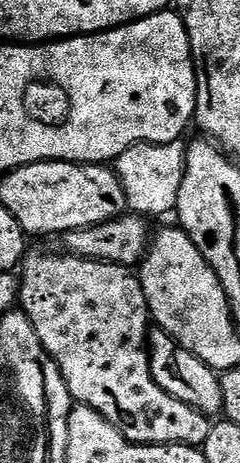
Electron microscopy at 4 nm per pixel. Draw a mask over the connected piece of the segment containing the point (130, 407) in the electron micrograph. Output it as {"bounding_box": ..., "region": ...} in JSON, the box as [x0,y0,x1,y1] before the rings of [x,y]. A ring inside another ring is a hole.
{"bounding_box":[19,250,210,447],"region":[[[33,250],[26,254],[19,268],[19,307],[31,321],[35,333],[39,333],[43,349],[47,349],[60,369],[69,396],[80,406],[95,409],[95,413],[115,425],[115,429],[132,443],[147,443],[151,447],[182,443],[200,447],[207,441],[210,416],[166,393],[151,373],[147,346],[151,316],[140,278],[123,265],[60,254]]]}

